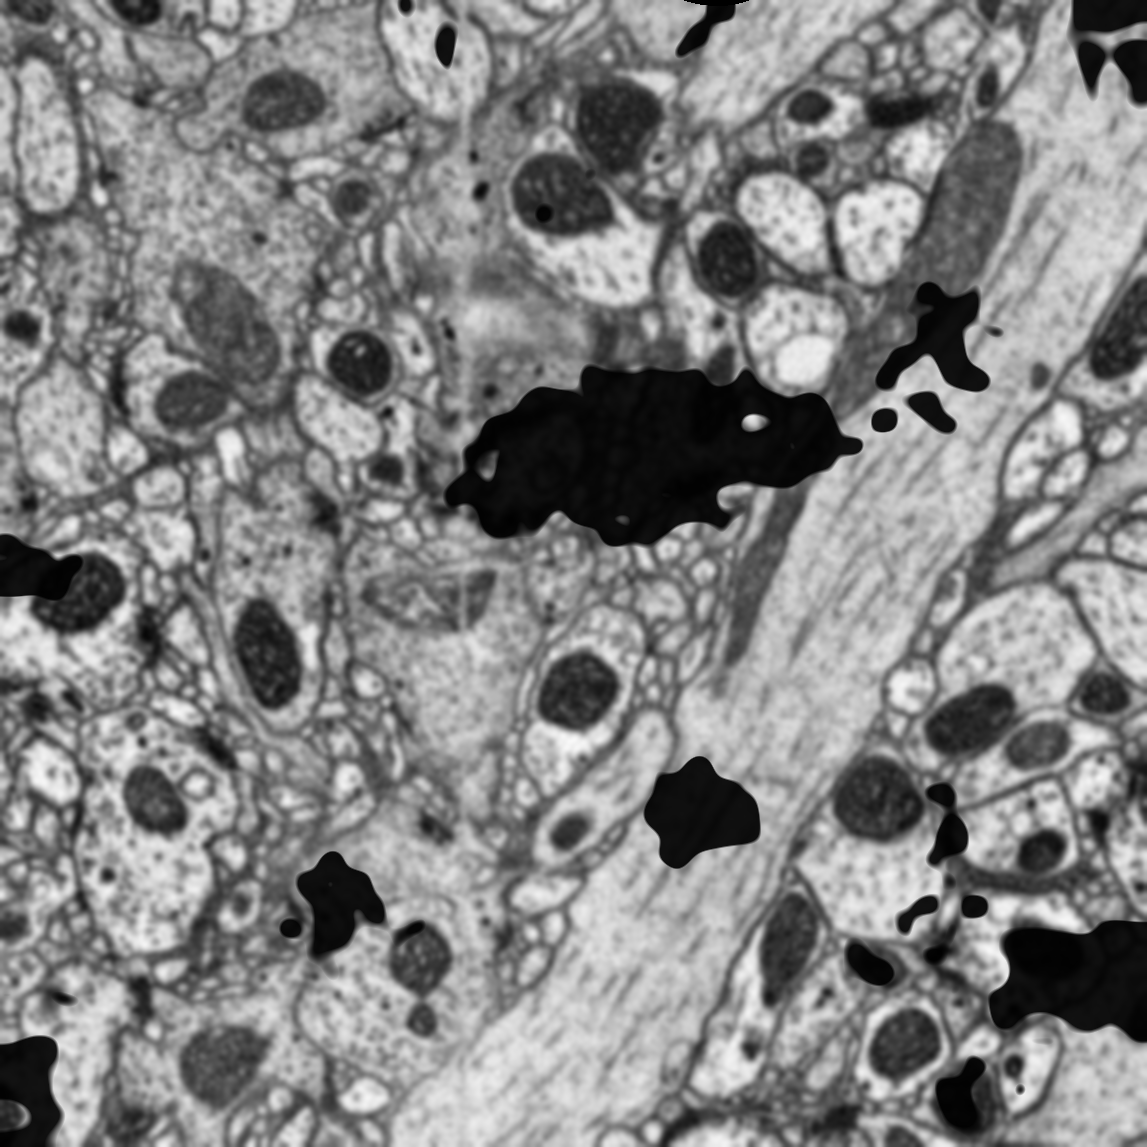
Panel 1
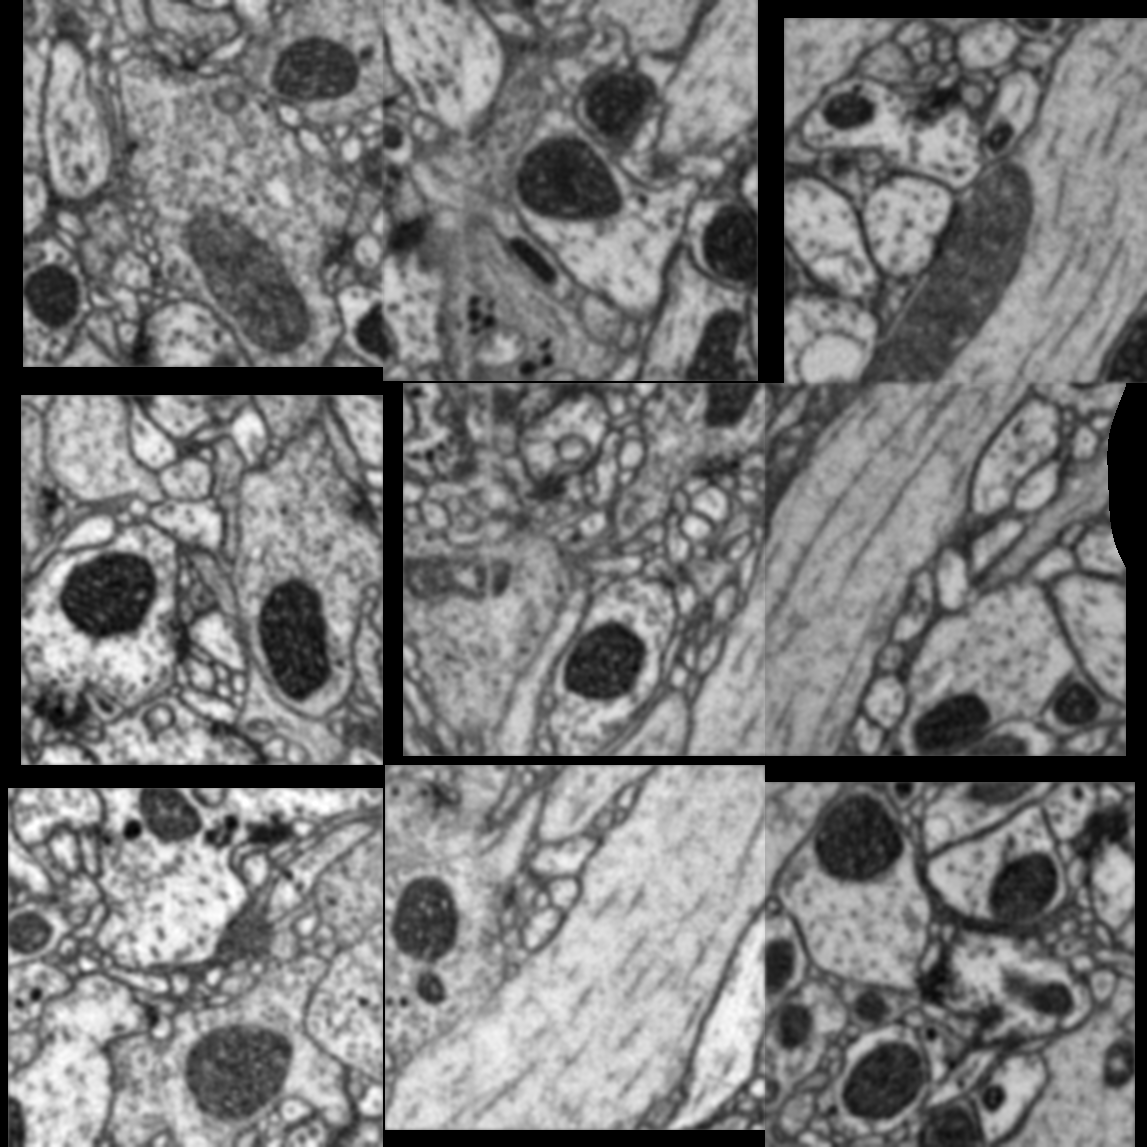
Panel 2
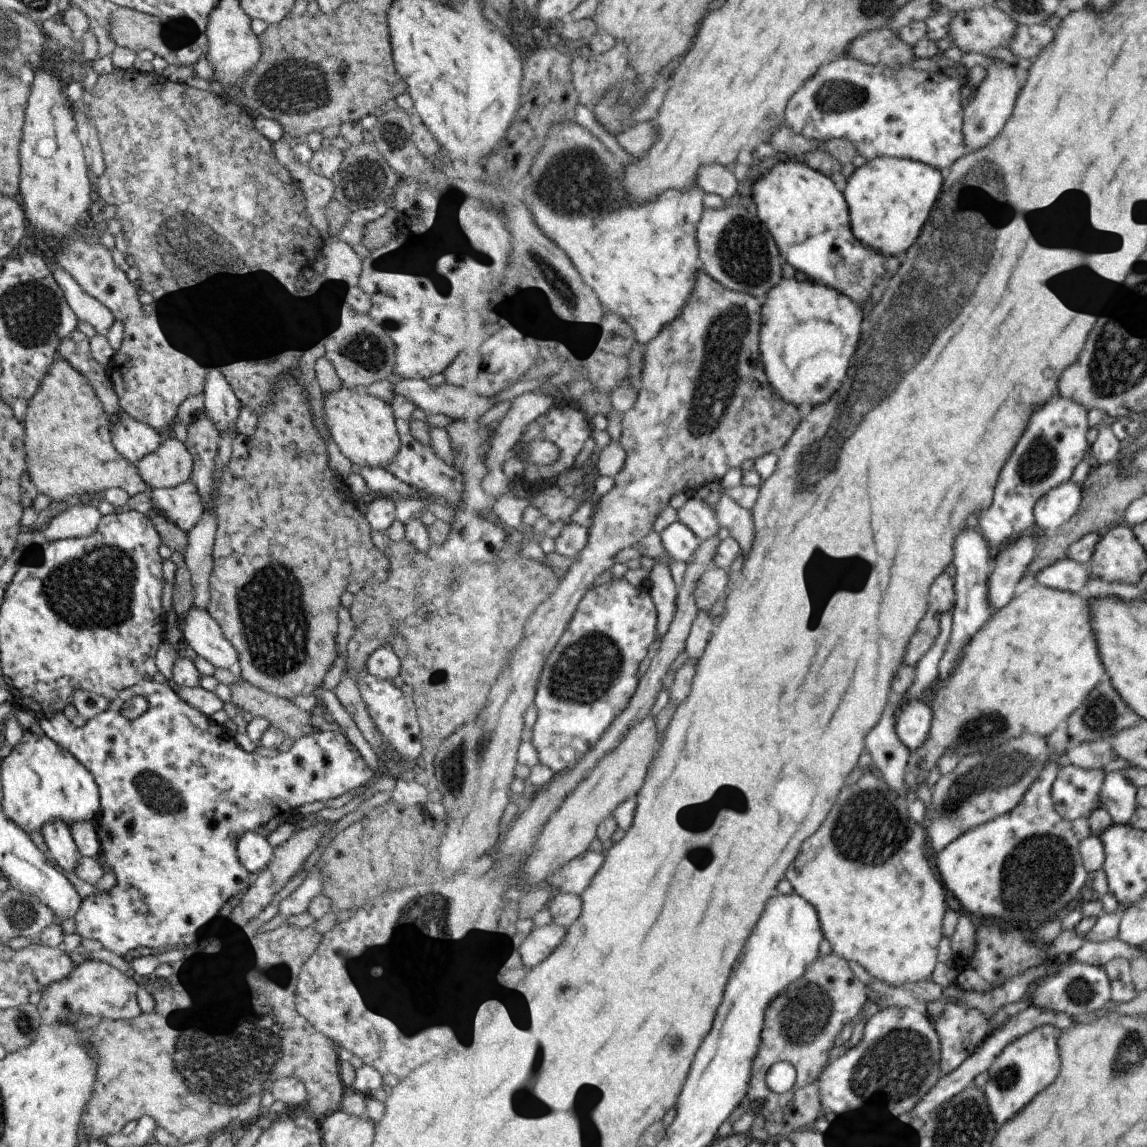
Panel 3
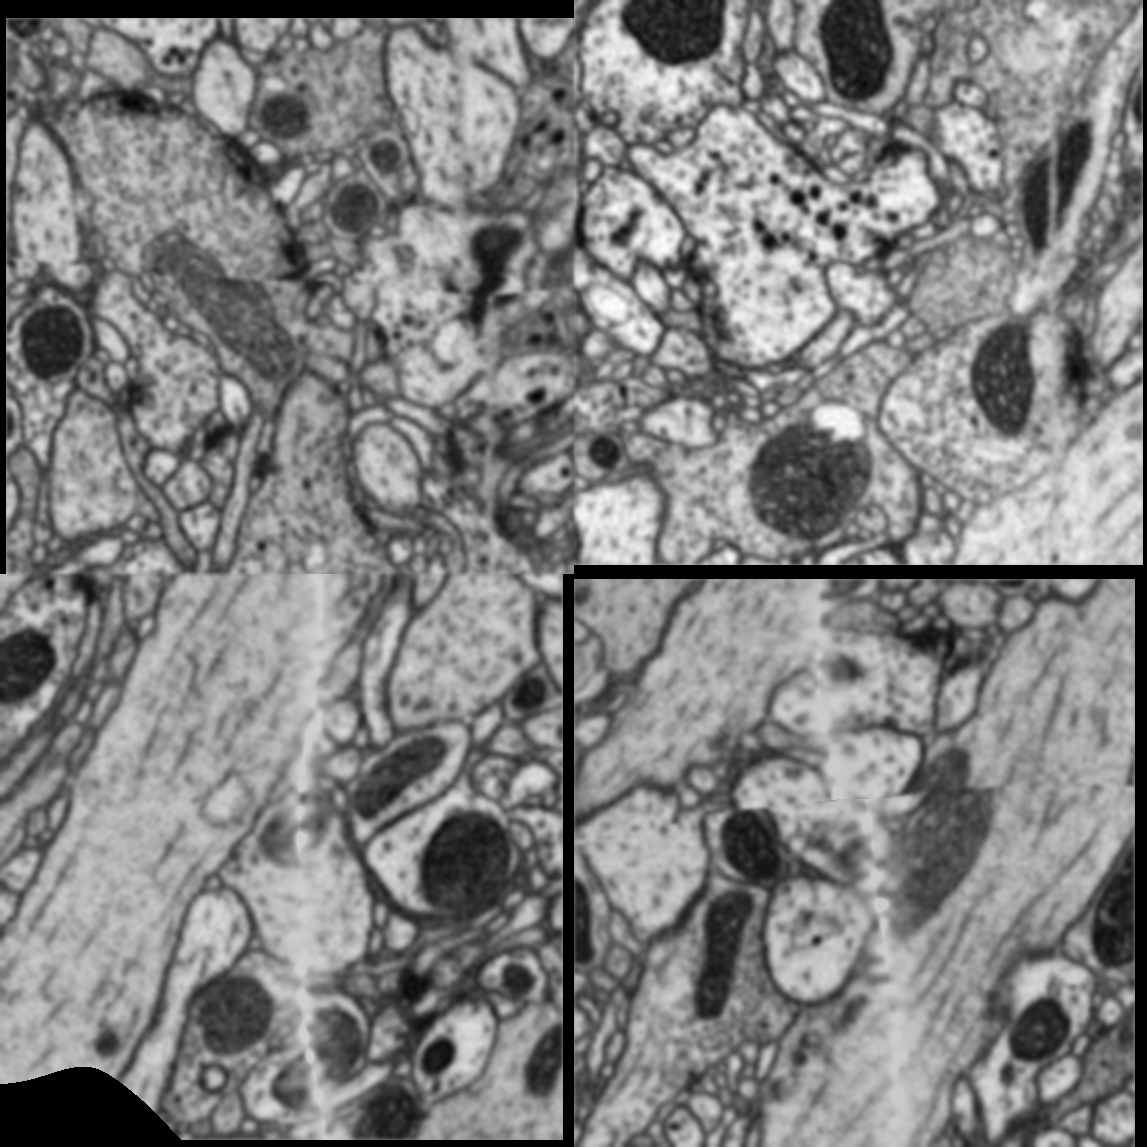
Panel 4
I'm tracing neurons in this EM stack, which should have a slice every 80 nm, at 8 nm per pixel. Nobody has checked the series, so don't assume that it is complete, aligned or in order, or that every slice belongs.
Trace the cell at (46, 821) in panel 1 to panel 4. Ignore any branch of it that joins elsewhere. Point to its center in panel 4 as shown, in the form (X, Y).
(647, 281)

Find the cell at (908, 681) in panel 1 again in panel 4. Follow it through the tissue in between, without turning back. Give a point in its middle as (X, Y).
(343, 719)

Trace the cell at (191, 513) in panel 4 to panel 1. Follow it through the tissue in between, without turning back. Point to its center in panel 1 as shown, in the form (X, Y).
(168, 538)

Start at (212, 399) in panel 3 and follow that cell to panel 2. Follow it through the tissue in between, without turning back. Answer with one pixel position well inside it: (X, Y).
(247, 430)

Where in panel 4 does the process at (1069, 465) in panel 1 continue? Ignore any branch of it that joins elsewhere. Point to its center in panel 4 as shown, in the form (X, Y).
(1059, 1079)

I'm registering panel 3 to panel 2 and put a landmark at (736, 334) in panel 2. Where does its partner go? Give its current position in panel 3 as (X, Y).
(743, 336)

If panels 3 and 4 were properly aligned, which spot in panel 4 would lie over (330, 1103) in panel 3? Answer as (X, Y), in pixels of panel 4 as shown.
(913, 528)

